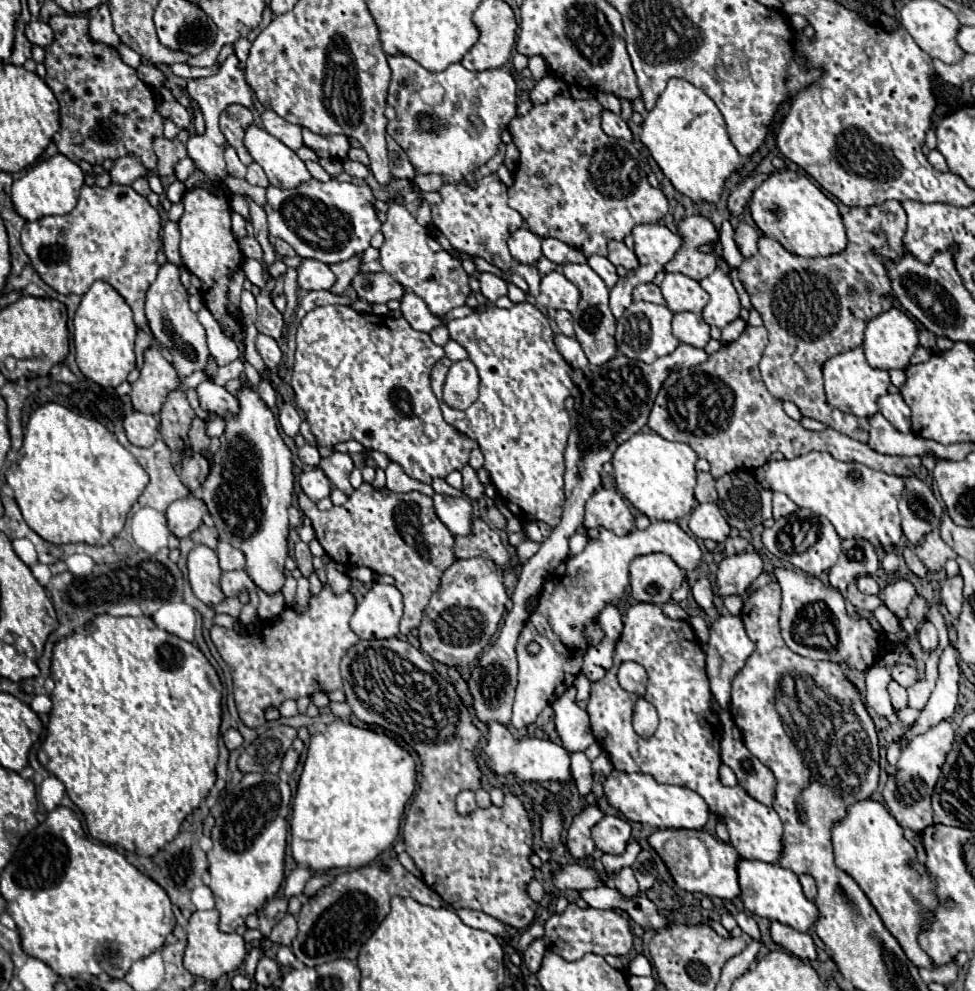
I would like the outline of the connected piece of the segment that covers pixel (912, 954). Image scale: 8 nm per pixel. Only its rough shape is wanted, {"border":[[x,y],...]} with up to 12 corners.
{"border":[[855,801],[831,827],[857,881],[913,965],[935,883],[885,805]]}

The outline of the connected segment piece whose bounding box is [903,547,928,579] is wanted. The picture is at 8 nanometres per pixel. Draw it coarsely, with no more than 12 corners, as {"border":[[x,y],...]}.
{"border":[[911,547],[903,551],[907,567],[926,579],[928,570]]}

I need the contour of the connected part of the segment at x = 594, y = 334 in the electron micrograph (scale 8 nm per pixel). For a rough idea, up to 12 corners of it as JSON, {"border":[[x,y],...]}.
{"border":[[587,263],[561,271],[581,289],[577,341],[593,365],[617,355],[609,289]]}

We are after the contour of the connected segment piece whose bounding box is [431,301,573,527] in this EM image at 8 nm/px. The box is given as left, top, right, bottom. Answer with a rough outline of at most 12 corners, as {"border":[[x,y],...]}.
{"border":[[535,305],[449,321],[479,371],[445,421],[517,519],[565,503],[571,367]]}

